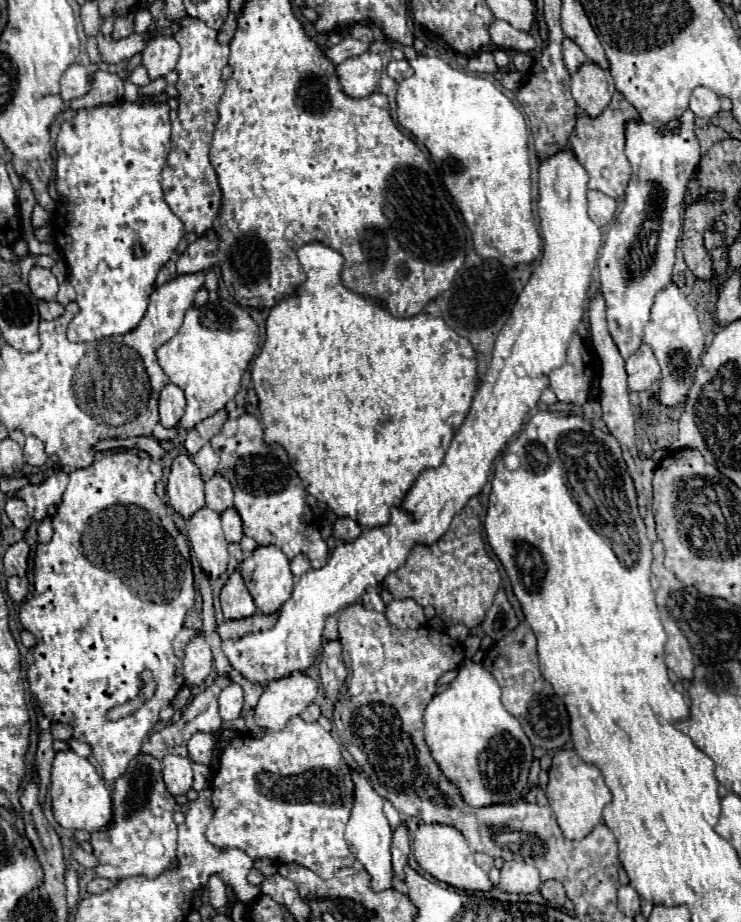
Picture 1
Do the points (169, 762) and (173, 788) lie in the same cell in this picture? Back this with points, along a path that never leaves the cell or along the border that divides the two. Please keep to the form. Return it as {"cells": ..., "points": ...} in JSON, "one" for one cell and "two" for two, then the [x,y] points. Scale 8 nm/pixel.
{"cells":"one","points":[[172,787]]}

